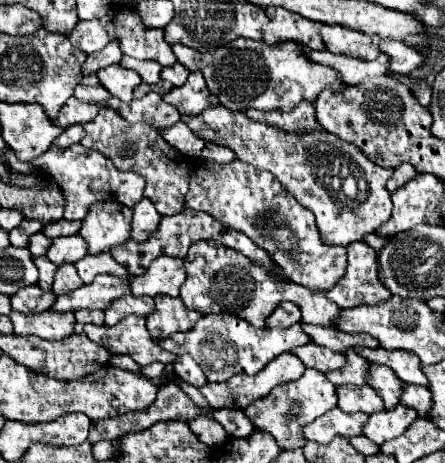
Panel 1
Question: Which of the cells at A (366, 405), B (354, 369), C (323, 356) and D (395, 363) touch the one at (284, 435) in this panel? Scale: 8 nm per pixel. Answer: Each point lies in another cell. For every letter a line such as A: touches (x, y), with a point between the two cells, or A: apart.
A: touches (336, 396)
B: touches (330, 380)
C: touches (317, 370)
D: apart

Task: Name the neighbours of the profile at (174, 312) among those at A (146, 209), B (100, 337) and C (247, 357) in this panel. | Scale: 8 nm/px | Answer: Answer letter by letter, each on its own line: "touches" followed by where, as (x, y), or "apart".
A: apart
B: touches (148, 331)
C: touches (181, 331)

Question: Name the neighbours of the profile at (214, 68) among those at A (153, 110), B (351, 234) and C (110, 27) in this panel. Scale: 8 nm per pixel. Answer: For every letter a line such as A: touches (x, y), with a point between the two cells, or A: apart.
A: apart
B: touches (230, 108)
C: touches (174, 53)

